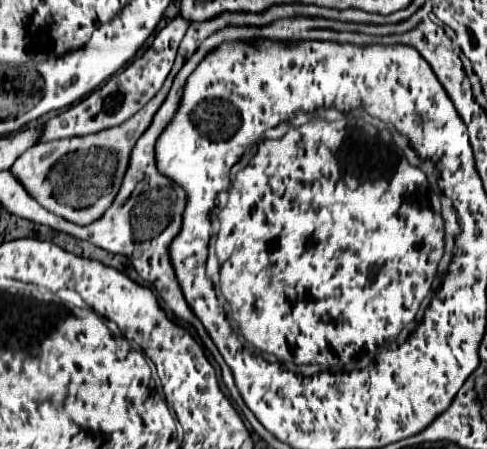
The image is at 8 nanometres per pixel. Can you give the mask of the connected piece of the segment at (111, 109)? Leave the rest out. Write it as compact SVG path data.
M179 16L175 20L171 20L155 36L155 40L149 46L149 50L141 58L137 58L135 62L131 62L119 76L113 74L101 88L93 90L79 104L71 106L69 110L61 112L59 116L51 118L45 124L45 128L43 128L41 142L57 140L57 138L69 138L69 136L83 136L83 134L93 134L93 132L99 132L99 130L105 130L105 128L113 128L113 126L123 124L135 112L139 112L145 106L145 102L149 102L157 94L157 90L163 86L167 74L171 72L171 66L173 66L179 42L183 40L187 26L189 24L183 18L179 18Z

